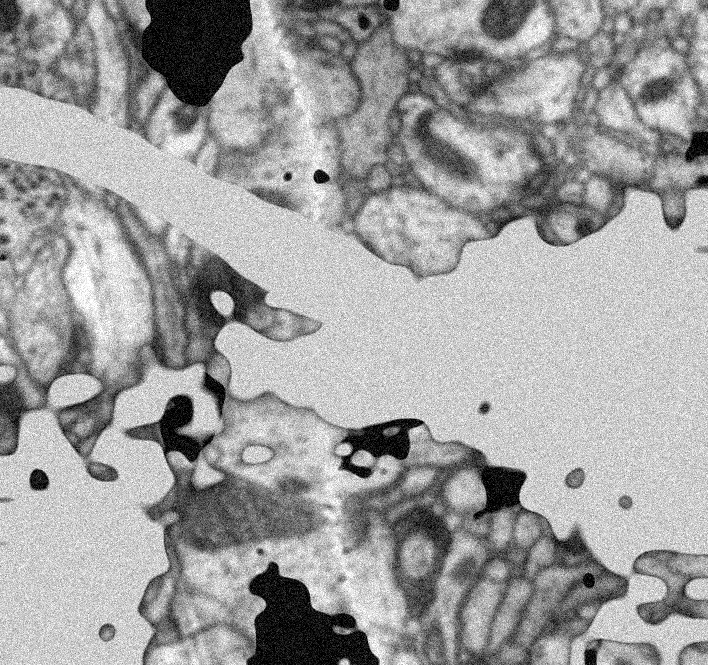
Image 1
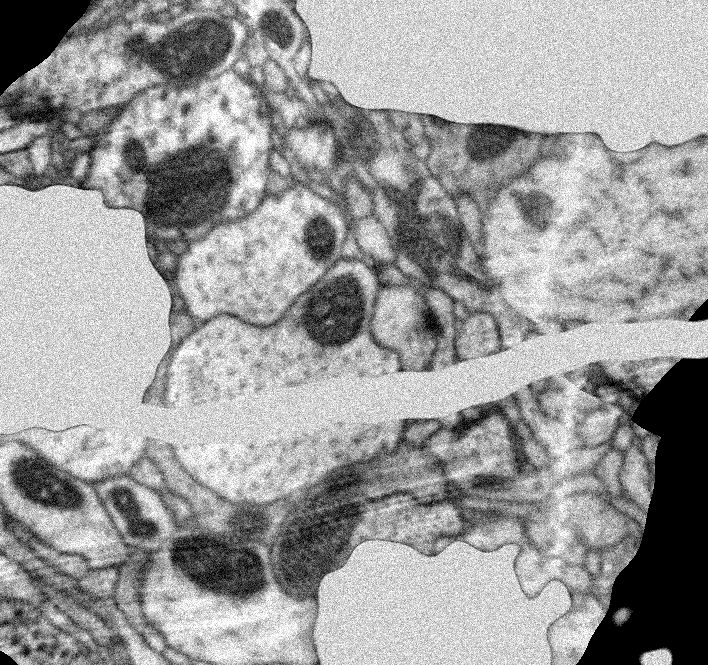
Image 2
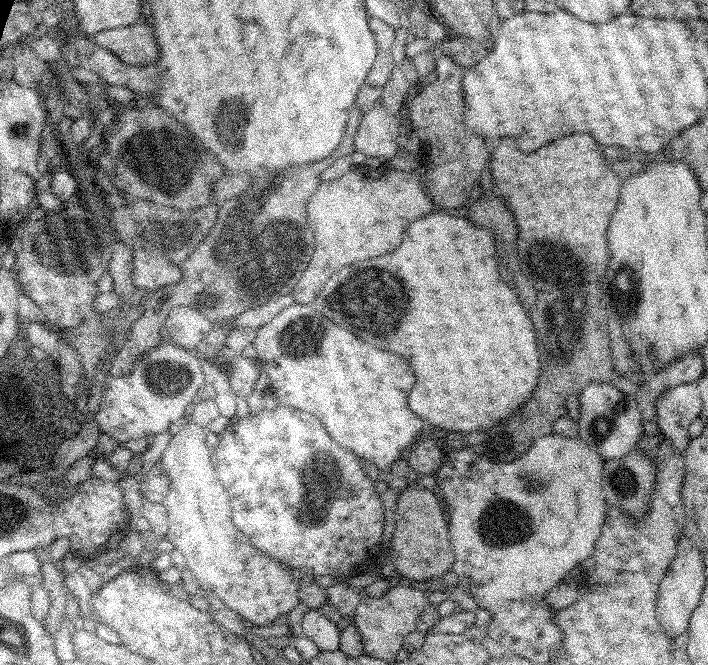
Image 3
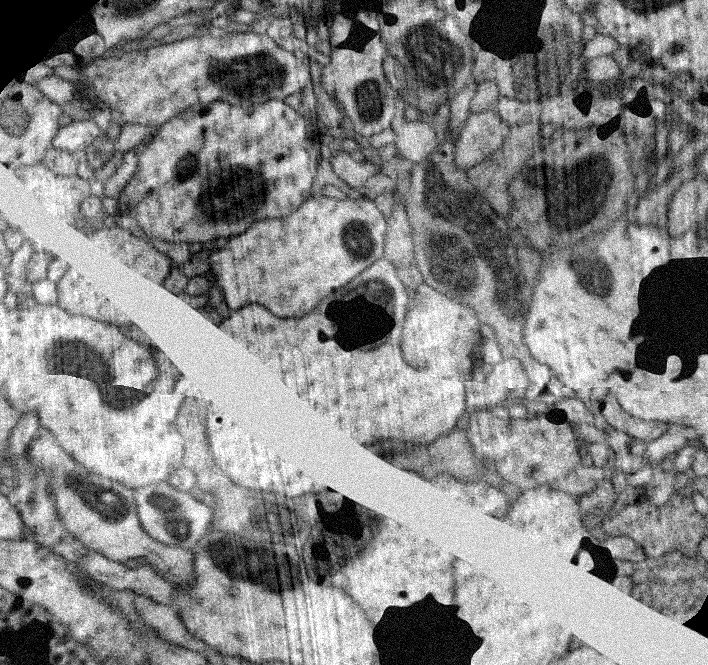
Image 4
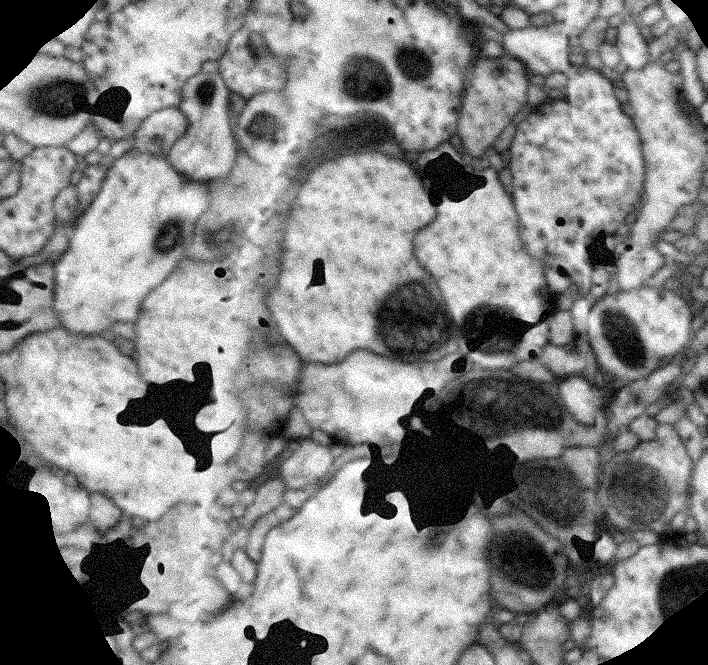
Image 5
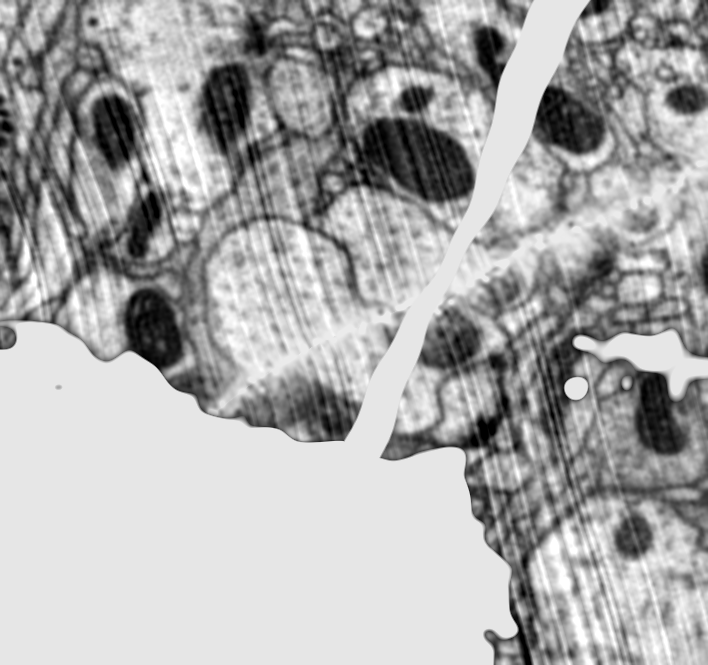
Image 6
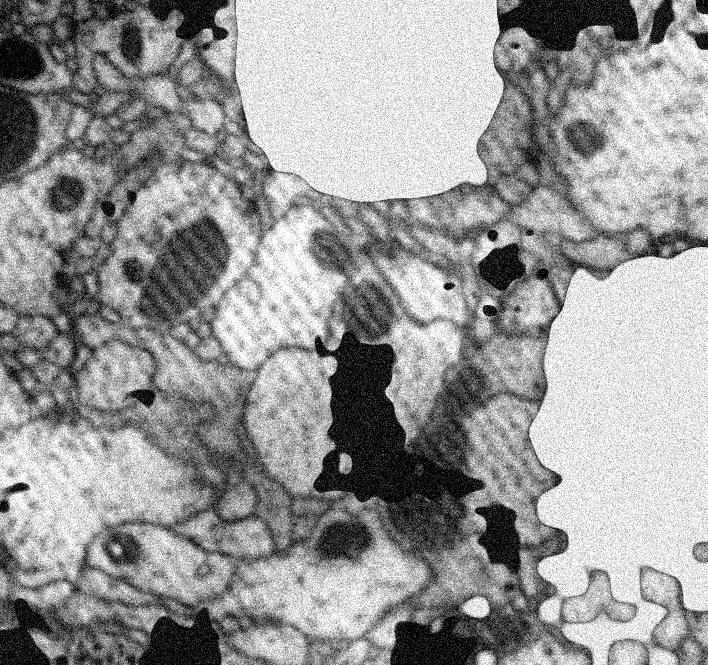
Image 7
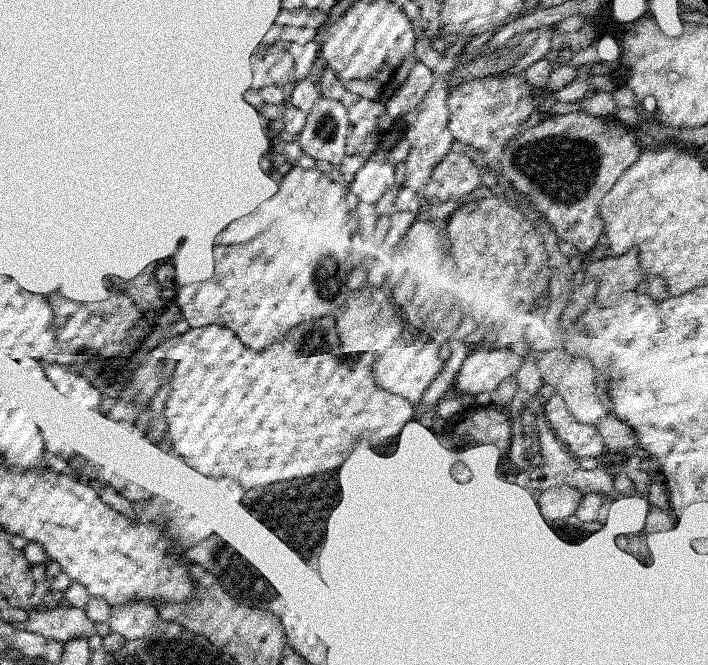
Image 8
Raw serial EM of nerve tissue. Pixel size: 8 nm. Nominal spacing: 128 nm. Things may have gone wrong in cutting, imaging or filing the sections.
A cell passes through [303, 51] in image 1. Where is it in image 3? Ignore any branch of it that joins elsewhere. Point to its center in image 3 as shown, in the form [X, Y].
[419, 548]

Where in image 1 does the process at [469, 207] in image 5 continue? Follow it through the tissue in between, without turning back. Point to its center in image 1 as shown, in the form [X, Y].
[428, 255]

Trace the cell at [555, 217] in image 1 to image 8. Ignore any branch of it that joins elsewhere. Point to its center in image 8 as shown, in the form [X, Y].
[324, 138]

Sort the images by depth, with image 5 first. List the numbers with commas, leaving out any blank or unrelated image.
5, 3, 4, 2, 6, 7, 8, 1

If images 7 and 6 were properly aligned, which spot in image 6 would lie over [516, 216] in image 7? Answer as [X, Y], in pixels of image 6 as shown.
[544, 482]

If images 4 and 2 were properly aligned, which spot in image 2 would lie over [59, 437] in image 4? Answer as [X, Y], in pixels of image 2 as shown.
[26, 445]

